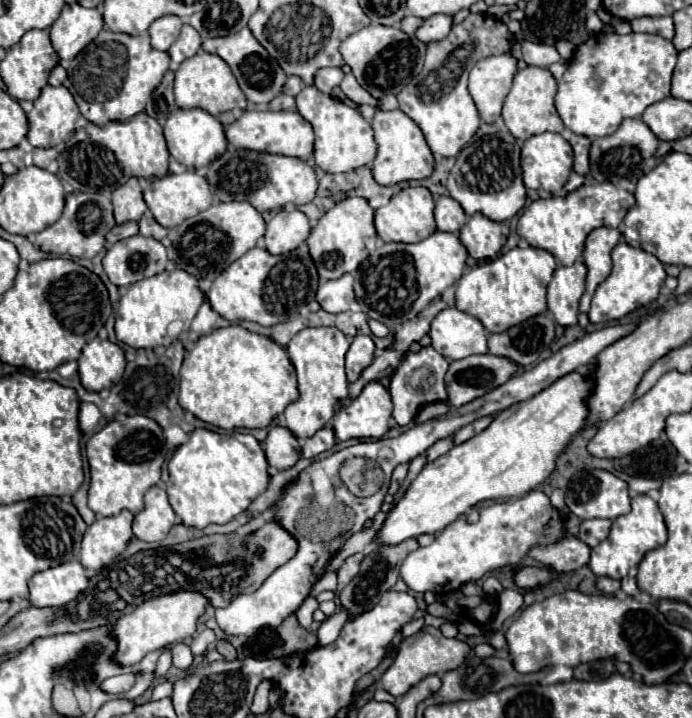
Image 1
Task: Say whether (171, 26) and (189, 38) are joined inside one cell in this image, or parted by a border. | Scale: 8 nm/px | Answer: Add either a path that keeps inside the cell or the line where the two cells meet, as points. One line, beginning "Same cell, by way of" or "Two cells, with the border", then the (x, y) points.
Two cells, with the border (168, 51), (173, 42), (179, 37), (185, 22)

